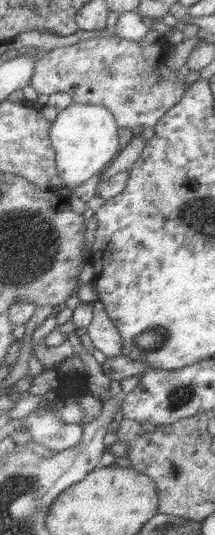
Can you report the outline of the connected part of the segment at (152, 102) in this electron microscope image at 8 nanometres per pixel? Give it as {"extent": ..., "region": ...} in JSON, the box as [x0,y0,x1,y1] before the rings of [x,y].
{"extent":[32,29,191,131],"region":[[[115,29],[111,30],[111,35],[103,33],[93,39],[51,50],[37,61],[32,86],[39,94],[49,96],[57,93],[73,94],[77,103],[107,106],[117,116],[117,122],[122,128],[130,128],[131,131],[141,126],[155,129],[162,118],[185,98],[185,94],[191,88],[185,78],[182,80],[179,78],[180,70],[173,70],[169,66],[169,60],[175,52],[177,52],[177,45],[169,43],[164,37],[145,46],[141,41],[121,37]]]}

